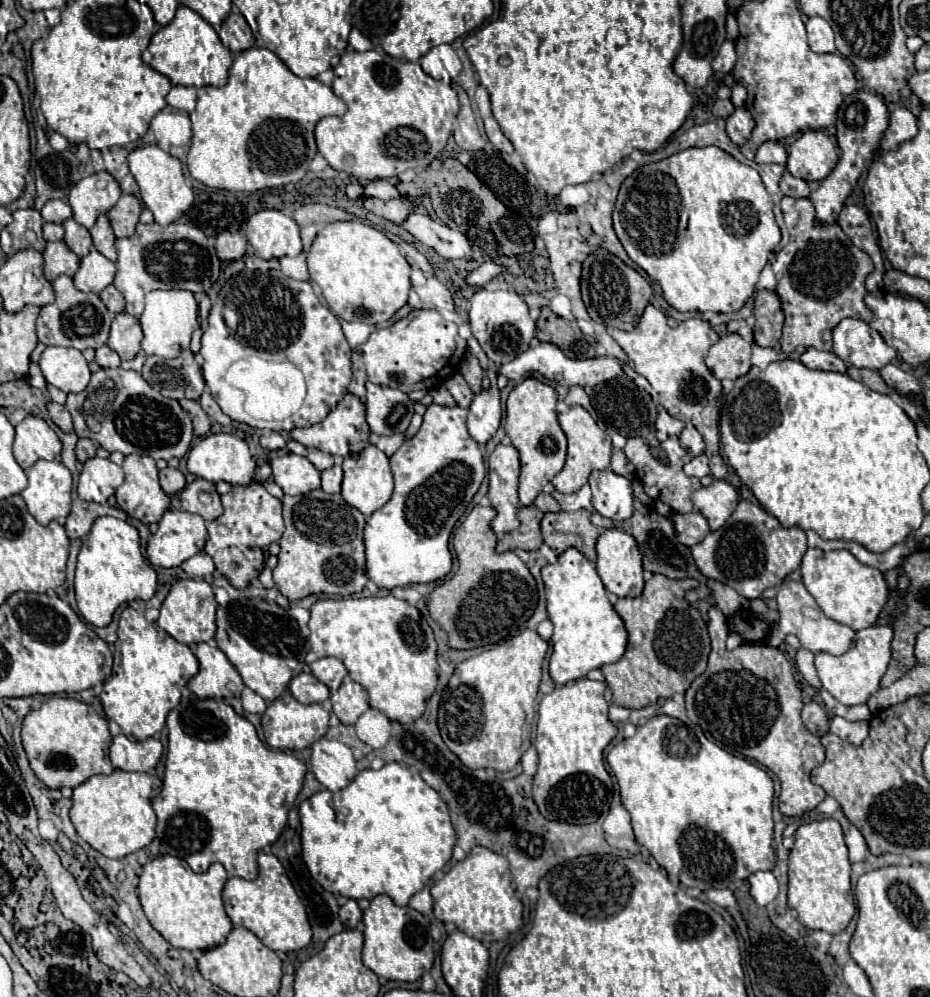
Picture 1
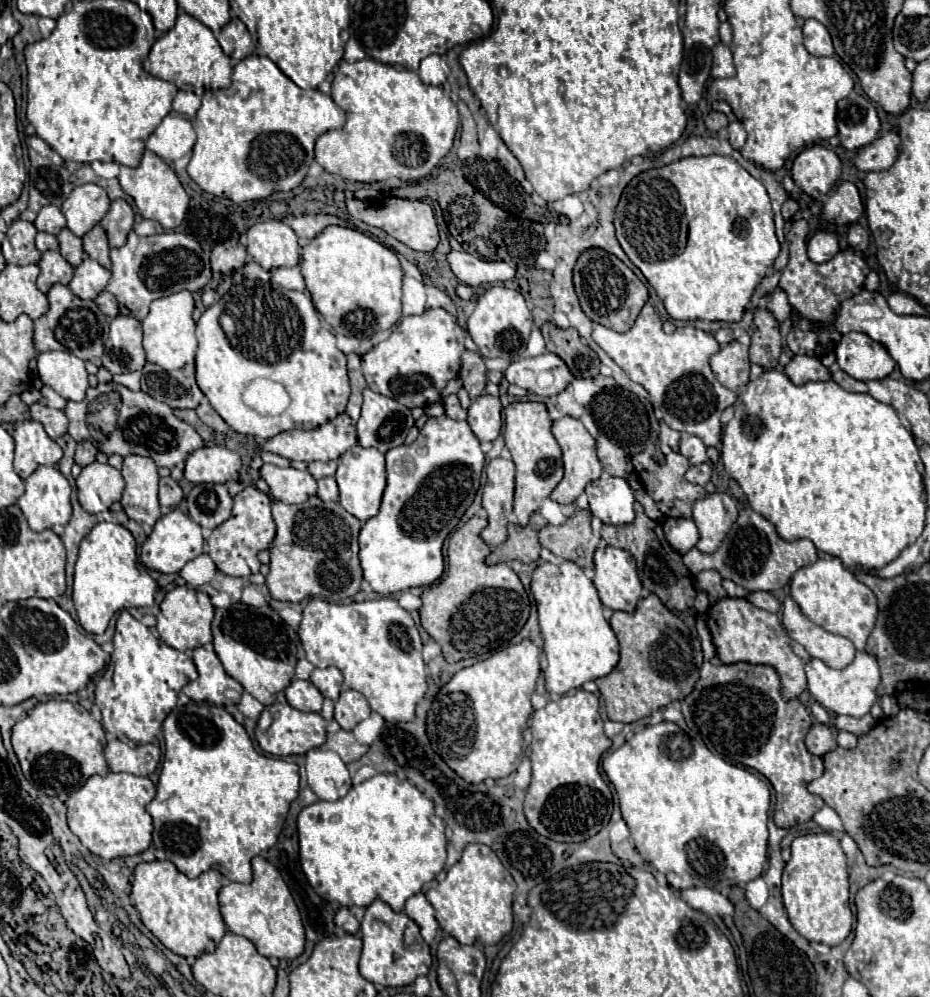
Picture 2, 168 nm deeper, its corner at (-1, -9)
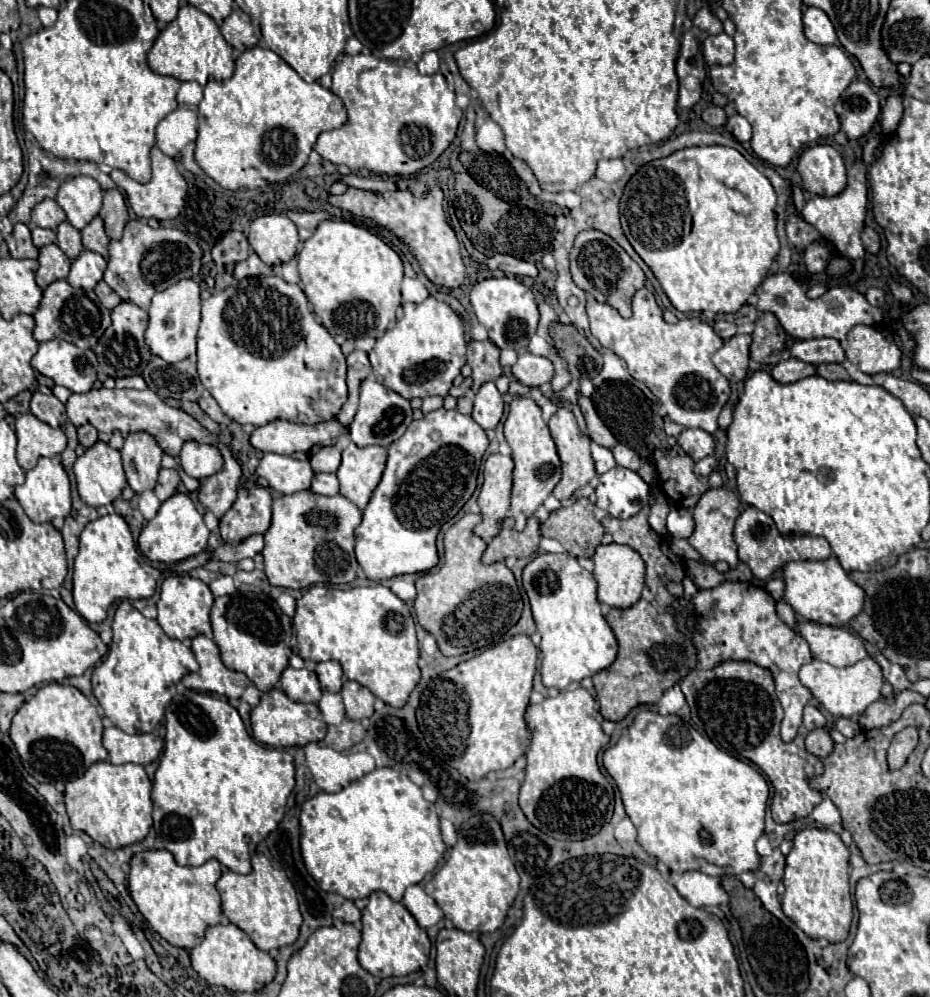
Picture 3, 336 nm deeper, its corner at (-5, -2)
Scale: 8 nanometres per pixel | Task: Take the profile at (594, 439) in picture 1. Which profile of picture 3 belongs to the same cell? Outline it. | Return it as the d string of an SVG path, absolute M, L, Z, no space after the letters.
M564 407L558 409L552 415L552 419L548 421L548 427L556 441L556 449L558 449L560 461L562 461L562 479L556 485L556 489L552 491L552 495L562 501L562 499L570 499L576 489L588 485L596 477L596 467L594 467L594 459L592 459L592 451L590 451L590 437L580 431L576 417L570 409L564 409Z

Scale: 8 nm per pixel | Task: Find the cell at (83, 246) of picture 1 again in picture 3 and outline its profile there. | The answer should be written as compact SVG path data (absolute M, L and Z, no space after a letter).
M68 221L60 223L58 229L56 229L56 245L70 257L70 259L76 259L78 253L84 249L82 245L82 235L78 229L74 229Z

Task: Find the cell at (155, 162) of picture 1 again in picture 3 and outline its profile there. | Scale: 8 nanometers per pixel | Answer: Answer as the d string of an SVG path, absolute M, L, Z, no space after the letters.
M152 147L150 151L150 157L152 157L152 179L148 183L138 183L134 181L132 177L128 177L124 171L120 169L114 169L110 173L110 177L114 179L114 183L124 189L126 197L128 197L128 203L130 207L134 209L134 213L142 219L150 219L150 217L156 217L158 221L162 219L176 219L178 213L182 211L184 207L184 201L186 201L186 181L184 177L180 175L178 167L176 167L176 161L164 153L160 153L158 147Z

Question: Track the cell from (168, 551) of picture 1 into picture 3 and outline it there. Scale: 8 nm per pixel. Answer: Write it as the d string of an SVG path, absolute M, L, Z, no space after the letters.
M176 493L170 499L162 503L156 517L148 521L140 533L138 547L150 561L164 561L164 563L176 563L194 555L200 555L206 551L210 531L204 525L202 515L196 511L192 499L184 493Z

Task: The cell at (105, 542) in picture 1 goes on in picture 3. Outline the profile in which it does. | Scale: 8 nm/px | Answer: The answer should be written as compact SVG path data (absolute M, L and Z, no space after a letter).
M118 515L90 521L80 535L80 553L74 559L74 605L88 623L102 623L108 607L120 599L148 599L156 591L160 571L136 549L128 523Z

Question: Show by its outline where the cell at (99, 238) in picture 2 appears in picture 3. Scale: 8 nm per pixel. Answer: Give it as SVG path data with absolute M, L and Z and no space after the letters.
M94 217L80 233L82 233L84 249L100 253L104 259L108 259L108 243L110 243L110 239L108 239L108 235L104 231L104 221L100 217Z

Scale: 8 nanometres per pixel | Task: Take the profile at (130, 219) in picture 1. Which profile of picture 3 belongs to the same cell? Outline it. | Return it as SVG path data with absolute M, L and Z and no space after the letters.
M108 189L104 195L104 205L100 209L100 217L106 223L106 233L112 241L122 237L122 231L128 223L128 205L124 195L118 189Z

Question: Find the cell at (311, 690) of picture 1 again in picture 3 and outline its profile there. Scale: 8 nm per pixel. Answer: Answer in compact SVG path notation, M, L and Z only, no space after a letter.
M288 667L282 673L280 681L282 681L284 693L288 693L288 697L292 697L292 701L318 703L320 697L322 697L320 681L318 681L316 673L312 673L308 669L292 669L292 667Z

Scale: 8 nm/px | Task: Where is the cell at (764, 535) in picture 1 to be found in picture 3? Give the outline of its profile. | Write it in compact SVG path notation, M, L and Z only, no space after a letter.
M746 507L734 527L734 541L738 545L738 557L742 563L750 567L754 577L768 581L776 571L780 571L788 561L796 559L810 559L810 561L820 561L828 559L832 549L824 537L812 537L812 535L782 535L772 517L762 513L756 507Z

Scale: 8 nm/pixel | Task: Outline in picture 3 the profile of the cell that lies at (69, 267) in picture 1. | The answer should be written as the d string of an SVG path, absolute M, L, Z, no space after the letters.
M58 245L42 247L38 263L40 263L40 269L36 271L36 283L42 289L46 289L56 279L66 279L72 265L72 261L62 253Z

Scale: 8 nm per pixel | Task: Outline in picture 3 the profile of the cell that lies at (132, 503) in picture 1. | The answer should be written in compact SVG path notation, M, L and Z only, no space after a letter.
M130 433L120 449L122 463L126 471L126 479L134 493L142 495L144 491L152 491L158 481L162 449L148 433Z

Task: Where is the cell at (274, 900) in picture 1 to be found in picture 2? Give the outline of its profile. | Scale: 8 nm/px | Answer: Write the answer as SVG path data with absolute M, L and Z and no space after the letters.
M256 856L252 860L252 872L254 880L250 884L238 884L230 882L222 886L218 900L220 900L220 912L224 918L224 924L230 932L248 938L256 950L266 958L296 958L304 952L304 928L300 920L300 912L296 908L296 902L282 880L280 872L266 862L262 856Z

